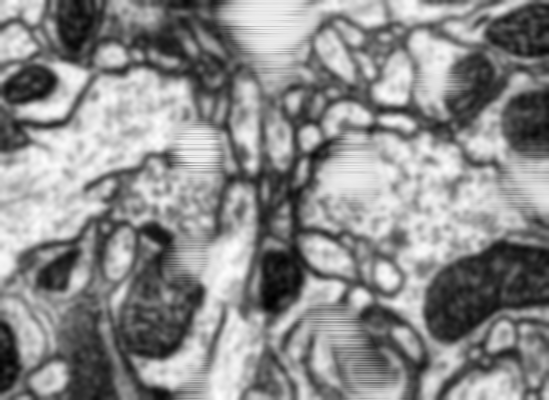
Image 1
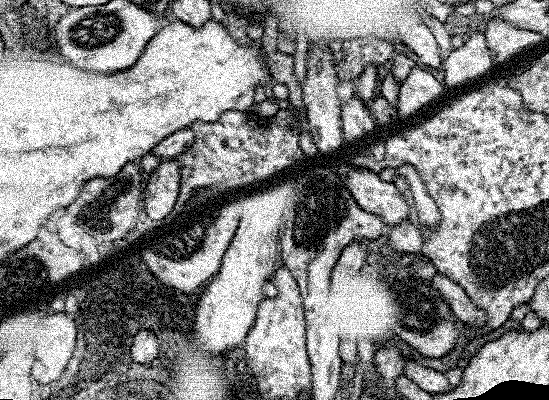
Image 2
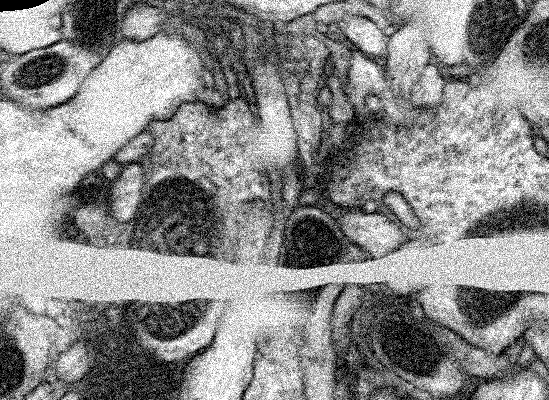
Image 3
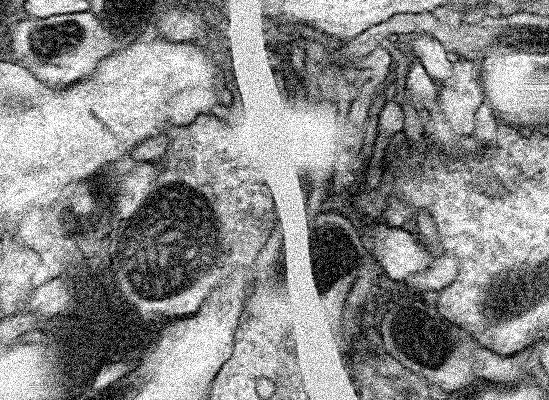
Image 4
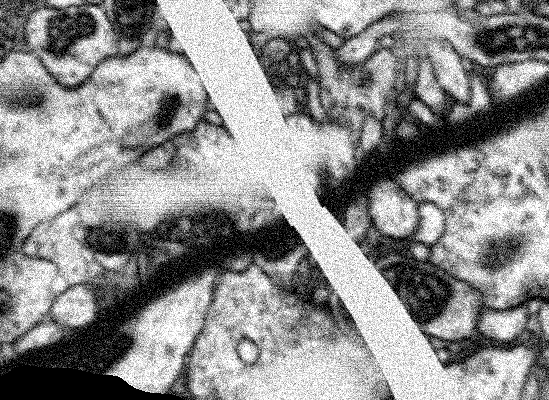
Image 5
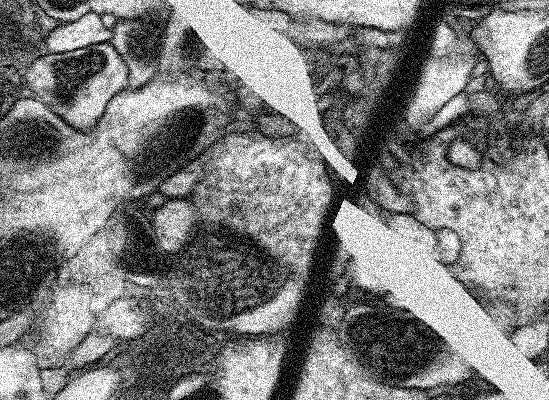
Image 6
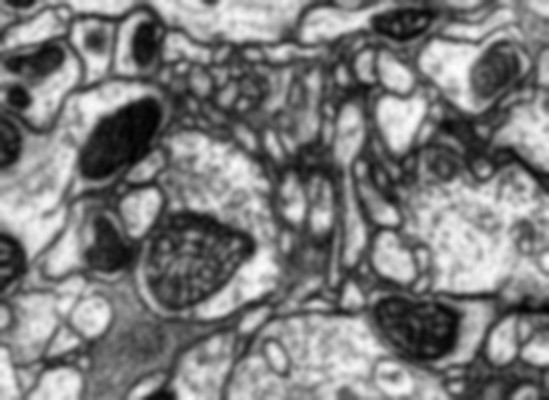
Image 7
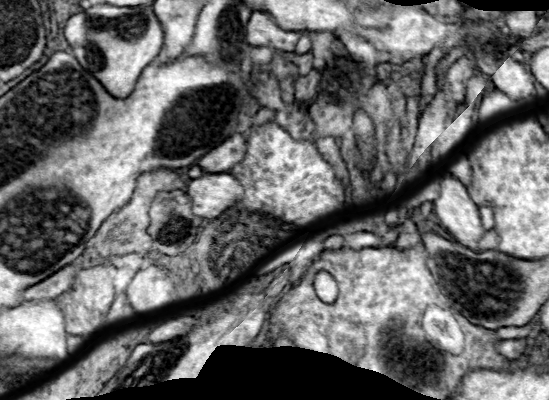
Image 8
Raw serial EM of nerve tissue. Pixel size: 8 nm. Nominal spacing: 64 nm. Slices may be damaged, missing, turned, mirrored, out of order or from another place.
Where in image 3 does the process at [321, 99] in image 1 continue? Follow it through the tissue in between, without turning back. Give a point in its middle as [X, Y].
[342, 112]

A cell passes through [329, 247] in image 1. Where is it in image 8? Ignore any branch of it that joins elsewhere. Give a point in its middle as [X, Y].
[461, 215]

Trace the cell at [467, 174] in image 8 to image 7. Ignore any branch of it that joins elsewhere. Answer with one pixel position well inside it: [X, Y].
[378, 208]

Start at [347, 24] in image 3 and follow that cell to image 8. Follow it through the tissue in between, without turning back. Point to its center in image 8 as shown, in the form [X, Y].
[512, 80]

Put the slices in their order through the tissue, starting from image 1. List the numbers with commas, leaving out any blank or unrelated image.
1, 2, 3, 4, 5, 6, 7, 8

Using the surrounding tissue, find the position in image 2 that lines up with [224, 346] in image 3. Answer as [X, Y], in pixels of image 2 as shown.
[231, 280]

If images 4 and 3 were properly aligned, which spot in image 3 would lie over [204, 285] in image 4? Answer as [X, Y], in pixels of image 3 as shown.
[217, 314]

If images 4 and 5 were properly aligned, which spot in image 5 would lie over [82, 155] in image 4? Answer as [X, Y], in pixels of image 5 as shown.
[89, 157]

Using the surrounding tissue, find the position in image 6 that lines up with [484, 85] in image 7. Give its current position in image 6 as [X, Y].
[539, 63]

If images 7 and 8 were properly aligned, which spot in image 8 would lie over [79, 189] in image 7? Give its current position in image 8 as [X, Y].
[151, 165]

